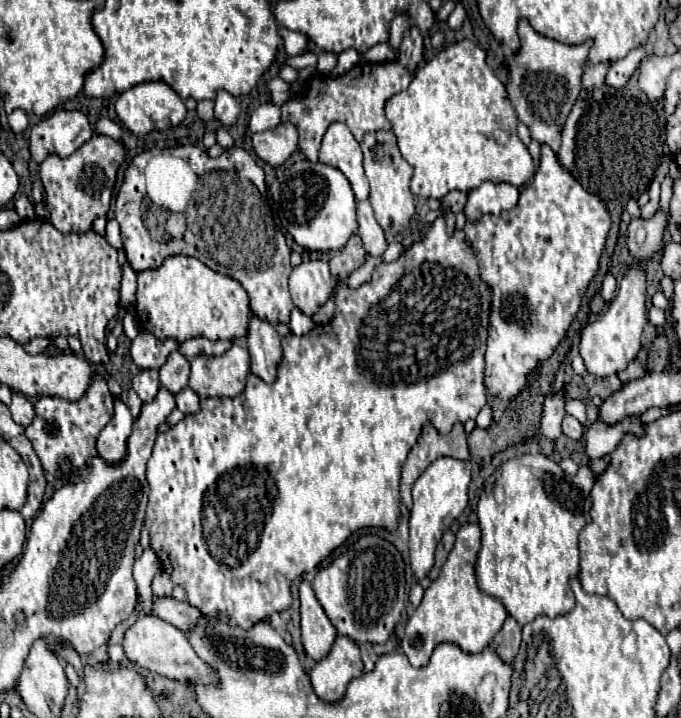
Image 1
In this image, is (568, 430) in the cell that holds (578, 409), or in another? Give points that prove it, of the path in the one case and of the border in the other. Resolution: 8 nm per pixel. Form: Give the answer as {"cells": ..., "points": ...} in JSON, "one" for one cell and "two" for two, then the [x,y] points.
{"cells":"two","points":[[567,415],[574,416],[576,420],[579,420],[579,422],[582,424],[584,433],[581,441],[579,441]]}

